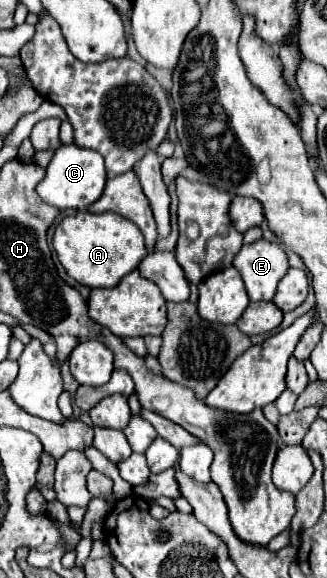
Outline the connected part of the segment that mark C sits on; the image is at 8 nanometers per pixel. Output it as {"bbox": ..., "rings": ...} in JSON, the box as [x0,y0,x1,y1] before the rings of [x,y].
{"bbox":[37,145,105,209],"rings":[[[61,145],[47,165],[43,181],[37,185],[39,197],[57,209],[87,209],[95,203],[105,187],[105,165],[97,151],[81,149],[77,145]]]}

